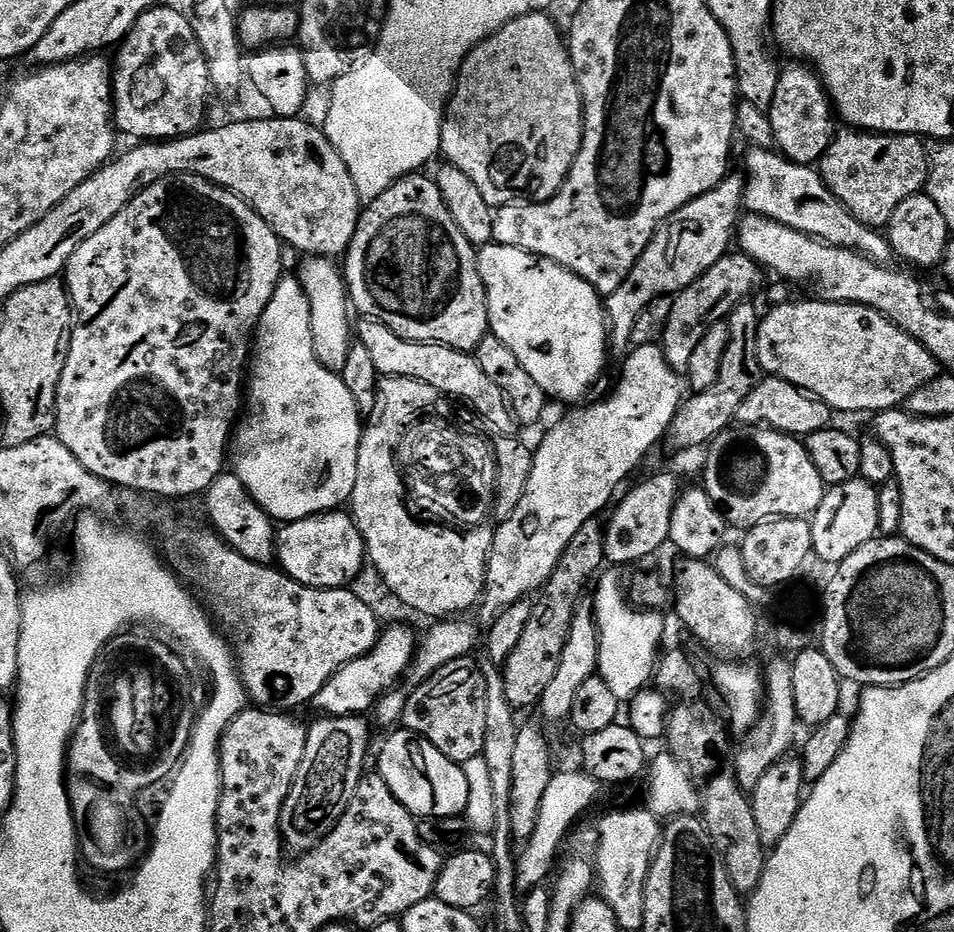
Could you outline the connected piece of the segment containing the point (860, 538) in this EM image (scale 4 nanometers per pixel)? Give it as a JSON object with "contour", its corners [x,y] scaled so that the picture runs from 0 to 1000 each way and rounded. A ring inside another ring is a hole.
{"contour":[[[900,513],[871,520],[865,527],[857,547],[851,550],[849,561],[854,600],[865,601],[869,607],[883,604],[899,590],[899,586],[908,586],[908,582],[918,578],[922,571],[919,520]]]}

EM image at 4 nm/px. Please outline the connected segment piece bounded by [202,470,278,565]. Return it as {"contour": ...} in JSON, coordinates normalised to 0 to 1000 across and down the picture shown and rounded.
{"contour":[[[236,504],[231,508],[229,513],[213,529],[212,538],[218,544],[218,554],[221,565],[232,579],[238,582],[246,592],[254,594],[262,603],[284,606],[289,601],[289,572],[290,563],[270,539],[254,521],[254,517],[247,512],[246,505]]]}

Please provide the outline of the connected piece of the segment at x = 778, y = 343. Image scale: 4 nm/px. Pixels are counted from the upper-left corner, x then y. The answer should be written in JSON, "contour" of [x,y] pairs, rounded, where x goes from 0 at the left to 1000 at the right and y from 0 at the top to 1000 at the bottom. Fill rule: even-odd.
{"contour":[[[850,320],[851,322],[834,322],[829,324],[814,325],[812,328],[806,329],[797,340],[797,349],[792,351],[795,354],[795,388],[797,389],[798,400],[806,403],[814,403],[824,410],[828,410],[832,414],[842,416],[849,424],[857,426],[862,431],[866,431],[873,443],[881,442],[911,442],[917,444],[920,442],[930,442],[932,438],[943,438],[951,430],[954,423],[958,423],[958,418],[962,418],[978,408],[983,401],[983,392],[980,384],[975,380],[975,376],[971,376],[971,371],[966,371],[966,367],[962,367],[958,363],[954,363],[954,358],[950,358],[941,350],[937,350],[937,345],[933,345],[925,337],[920,337],[920,333],[909,330],[903,326],[873,326],[871,322],[862,322],[858,320]]]}

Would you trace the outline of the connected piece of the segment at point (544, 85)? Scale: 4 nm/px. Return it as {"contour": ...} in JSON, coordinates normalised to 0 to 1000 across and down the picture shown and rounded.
{"contour":[[[573,12],[557,13],[550,17],[539,19],[530,28],[526,28],[512,42],[506,43],[497,55],[486,63],[486,70],[483,71],[479,80],[474,101],[470,105],[465,117],[465,134],[461,145],[461,163],[469,175],[480,178],[484,187],[497,194],[497,200],[505,204],[505,212],[516,220],[517,224],[522,224],[527,219],[544,219],[546,217],[565,217],[574,215],[584,206],[591,192],[597,187],[602,174],[606,170],[606,161],[610,157],[612,147],[612,106],[608,104],[608,93],[602,79],[600,61],[595,58],[595,48],[593,46],[592,35],[587,35],[587,30],[581,23],[574,18]]]}

